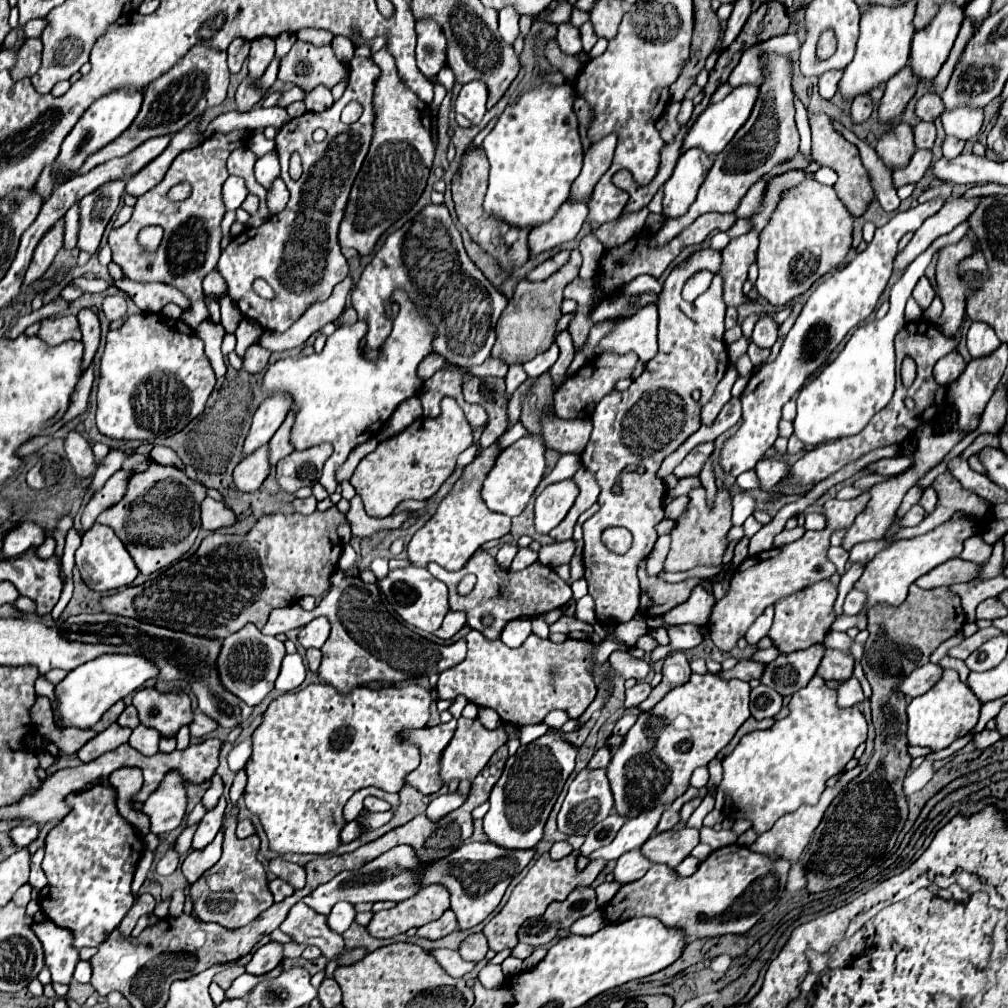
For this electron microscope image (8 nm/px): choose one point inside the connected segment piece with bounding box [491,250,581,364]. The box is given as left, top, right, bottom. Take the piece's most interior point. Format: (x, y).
(526, 327)

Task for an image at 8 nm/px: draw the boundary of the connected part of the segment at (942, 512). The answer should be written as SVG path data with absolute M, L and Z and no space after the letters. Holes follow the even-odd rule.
M950 473L937 476L933 482L933 488L935 488L937 498L939 498L937 508L929 516L925 516L925 520L921 524L917 524L915 528L901 528L897 532L899 540L901 538L913 538L913 536L919 536L919 534L933 530L937 524L947 522L953 516L953 512L957 512L957 510L965 512L965 514L975 514L975 516L981 516L981 512L989 510L989 506L985 508L984 499L963 488L960 482L953 478ZM967 500L977 502L969 503Z

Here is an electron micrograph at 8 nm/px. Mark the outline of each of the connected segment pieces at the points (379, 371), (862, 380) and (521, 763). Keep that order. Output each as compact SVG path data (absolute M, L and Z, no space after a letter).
M397 290L389 302L399 304L399 312L393 318L393 330L383 342L377 360L367 360L361 354L359 344L367 334L367 322L357 320L351 326L339 326L327 338L321 354L279 360L267 368L263 380L263 388L269 394L287 392L295 396L293 406L299 408L291 434L295 450L309 448L321 442L333 444L335 452L325 462L319 478L329 495L338 486L335 470L347 460L349 452L375 436L405 398L419 394L423 380L417 376L417 366L425 356L433 354L431 342L437 336L437 330L413 304L407 292Z
M969 224L957 226L951 234L937 238L923 254L919 254L909 268L903 272L903 276L893 284L891 288L891 310L885 318L873 320L853 332L845 348L839 352L839 356L823 368L823 372L807 382L797 396L797 416L795 416L795 436L807 446L817 446L829 440L837 440L843 436L859 434L867 422L889 404L893 390L895 390L895 350L893 350L893 338L905 324L905 302L913 292L913 286L923 276L925 268L931 262L931 256L943 248L945 244L957 242L961 236L969 232Z
M547 732L535 742L521 746L503 768L499 782L491 790L489 812L483 818L483 832L491 844L507 850L529 850L543 838L545 822L563 790L565 780L575 768L577 748L561 738L559 732Z

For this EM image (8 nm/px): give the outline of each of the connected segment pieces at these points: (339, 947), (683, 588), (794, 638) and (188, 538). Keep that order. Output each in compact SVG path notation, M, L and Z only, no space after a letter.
M297 902L291 908L289 916L281 924L281 930L289 934L295 944L317 946L327 960L337 960L337 966L351 966L367 956L365 948L345 950L343 938L325 926L325 916L309 910L303 902Z
M645 560L637 566L639 586L641 586L641 600L639 600L639 614L645 618L655 618L667 614L671 608L683 604L695 586L703 586L707 592L713 592L709 578L687 578L679 584L669 584L659 576L649 576L645 572Z
M819 580L797 594L785 596L777 600L775 604L775 618L773 626L767 632L767 636L773 640L773 646L779 654L791 654L795 650L803 650L815 644L823 644L831 624L835 622L835 610L833 604L837 600L837 586L831 584L831 580Z
M151 462L147 472L131 476L129 490L123 500L101 512L97 516L97 524L105 524L115 530L141 574L153 574L193 546L201 528L199 508L205 492L207 488L189 480L185 472Z

